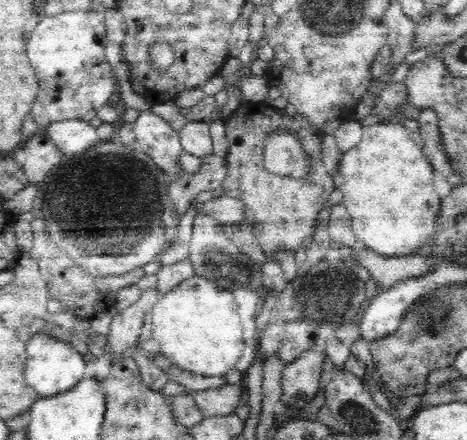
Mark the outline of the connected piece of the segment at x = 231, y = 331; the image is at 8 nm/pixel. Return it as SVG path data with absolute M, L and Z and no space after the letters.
M196 274L160 295L156 305L151 309L152 335L160 343L161 352L168 362L195 374L222 376L237 365L244 351L243 327L237 309L234 295L228 285Z

